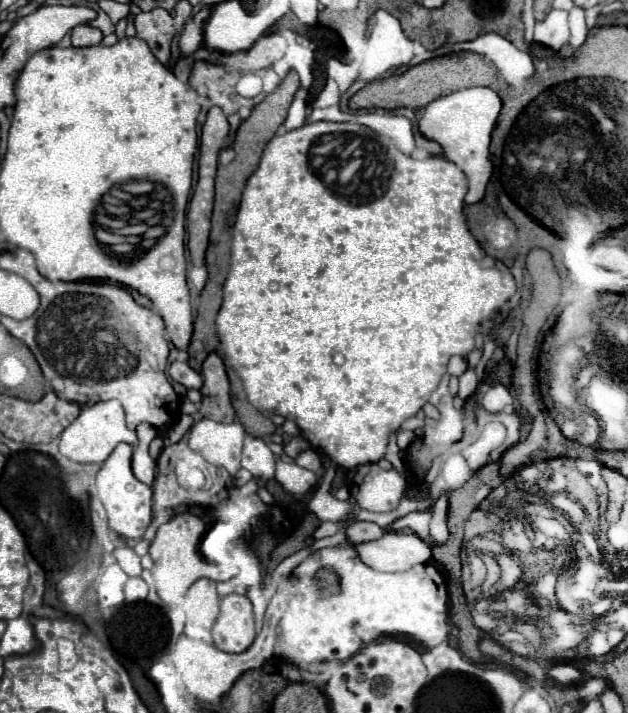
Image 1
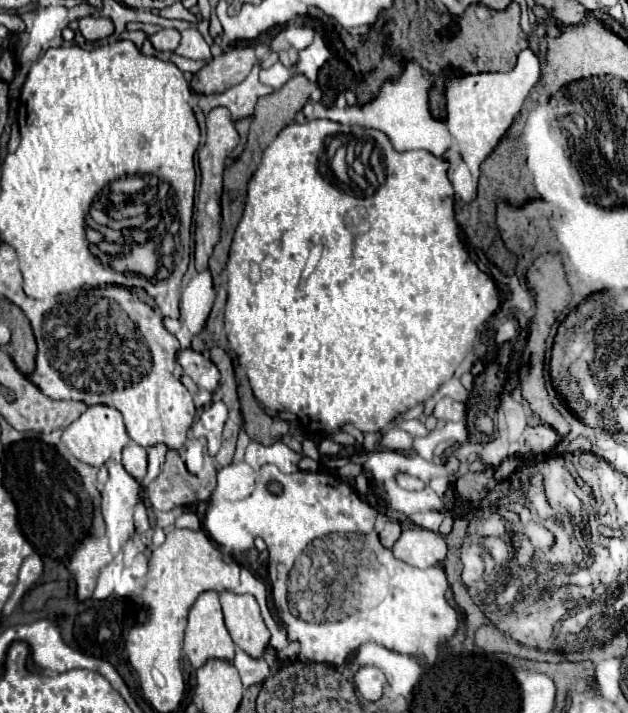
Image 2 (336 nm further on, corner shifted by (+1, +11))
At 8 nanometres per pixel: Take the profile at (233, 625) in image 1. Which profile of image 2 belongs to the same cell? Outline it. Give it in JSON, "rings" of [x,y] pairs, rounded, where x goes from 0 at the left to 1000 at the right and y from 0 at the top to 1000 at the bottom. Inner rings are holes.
{"rings":[[[354,829],[350,846],[369,899],[398,921],[420,921],[420,910],[430,899],[430,885],[414,863],[411,843],[401,835]]]}

